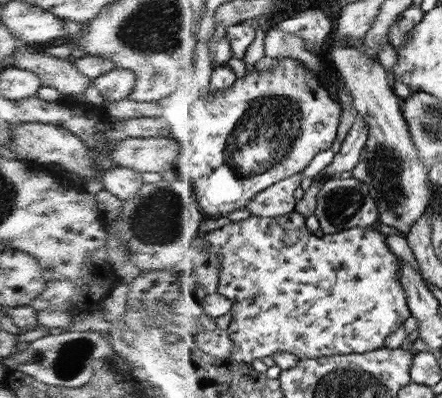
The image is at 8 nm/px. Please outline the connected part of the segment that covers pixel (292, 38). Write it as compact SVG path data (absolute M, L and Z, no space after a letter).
M280 28L266 30L264 38L264 56L270 58L294 58L304 62L316 75L320 72L321 57L306 48L302 38L283 31Z

